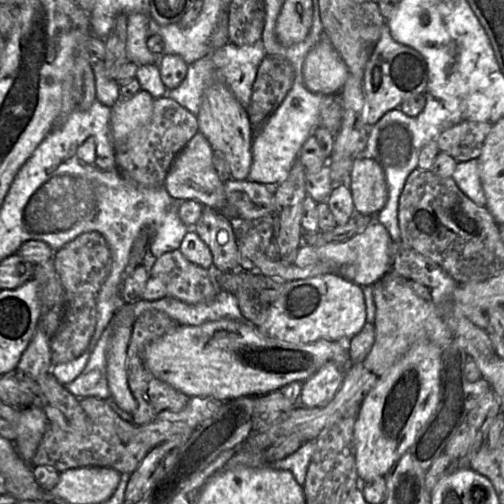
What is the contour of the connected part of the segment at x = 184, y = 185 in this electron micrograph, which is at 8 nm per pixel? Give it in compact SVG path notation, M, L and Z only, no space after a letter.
M197 132L187 145L180 151L174 159L164 181L164 187L168 194L178 200L197 200L204 207L214 210L224 210L227 206L225 196L225 182L223 182L213 164L214 151L205 138Z

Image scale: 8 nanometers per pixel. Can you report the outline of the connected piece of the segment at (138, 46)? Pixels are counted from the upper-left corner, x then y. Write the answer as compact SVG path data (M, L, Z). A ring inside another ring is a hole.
M132 13L127 17L127 60L137 66L158 64L159 55L151 53L146 40L149 36L150 16L145 13Z

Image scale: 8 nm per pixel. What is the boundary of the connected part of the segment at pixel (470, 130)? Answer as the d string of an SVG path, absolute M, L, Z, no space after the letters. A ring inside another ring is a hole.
M487 121L460 122L444 130L437 137L439 149L457 162L478 158L492 127L493 124Z

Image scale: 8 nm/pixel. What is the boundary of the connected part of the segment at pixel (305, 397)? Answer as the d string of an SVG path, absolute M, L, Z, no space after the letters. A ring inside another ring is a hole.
M327 362L303 383L299 404L306 408L316 408L326 404L338 391L344 375L345 371L334 362Z

